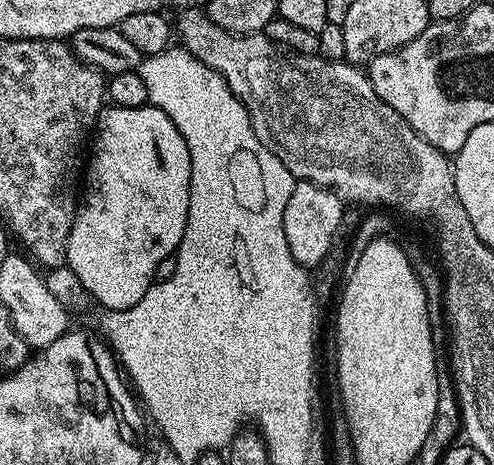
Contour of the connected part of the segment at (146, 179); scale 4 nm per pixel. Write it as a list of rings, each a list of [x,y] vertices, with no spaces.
[[[149,103],[136,107],[135,109],[120,109],[117,107],[103,108],[98,115],[96,122],[96,136],[94,141],[94,193],[90,193],[81,198],[77,213],[74,214],[72,231],[68,235],[68,247],[66,248],[66,265],[76,275],[76,279],[81,283],[83,290],[90,293],[103,306],[103,310],[127,309],[136,303],[149,291],[151,285],[156,280],[154,272],[158,269],[158,264],[167,257],[173,258],[178,251],[178,244],[186,230],[188,223],[188,203],[190,202],[190,156],[188,155],[188,143],[184,143],[184,135],[176,131],[176,123],[168,119],[168,115],[163,109],[157,109],[155,105]]]

